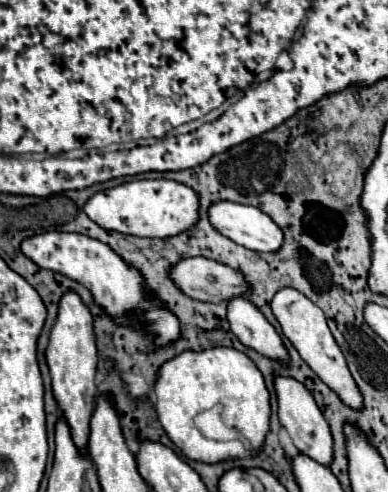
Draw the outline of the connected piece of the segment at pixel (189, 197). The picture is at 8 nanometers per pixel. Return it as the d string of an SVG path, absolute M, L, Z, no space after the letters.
M134 180L104 192L96 192L84 204L84 212L92 222L106 230L146 238L168 238L180 234L180 230L188 230L188 226L196 222L198 198L194 190L172 180Z

